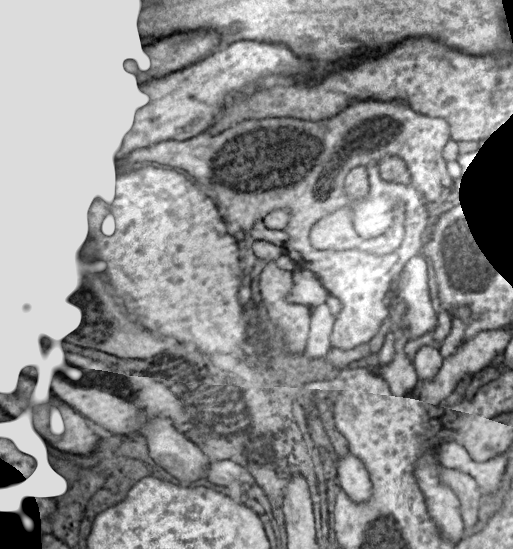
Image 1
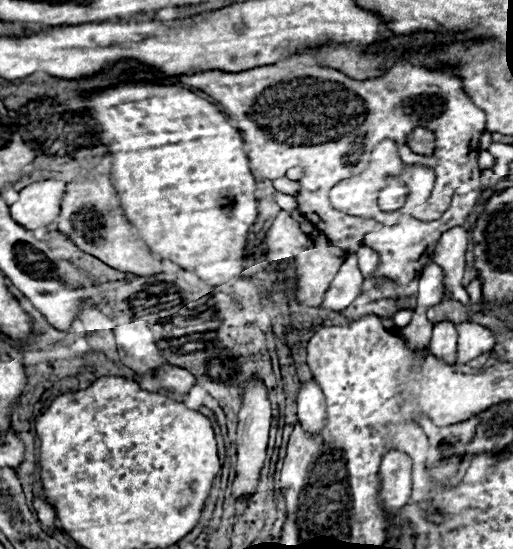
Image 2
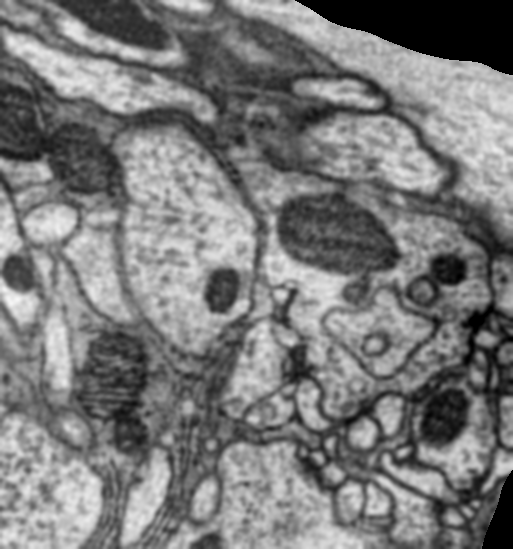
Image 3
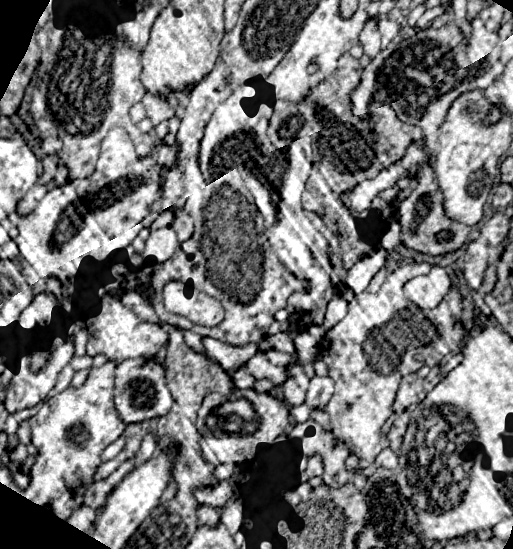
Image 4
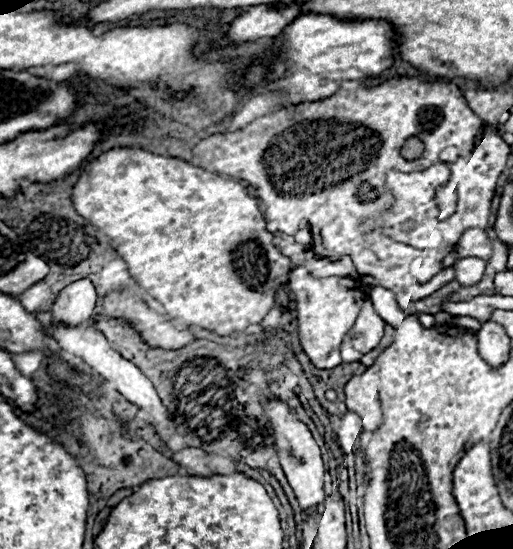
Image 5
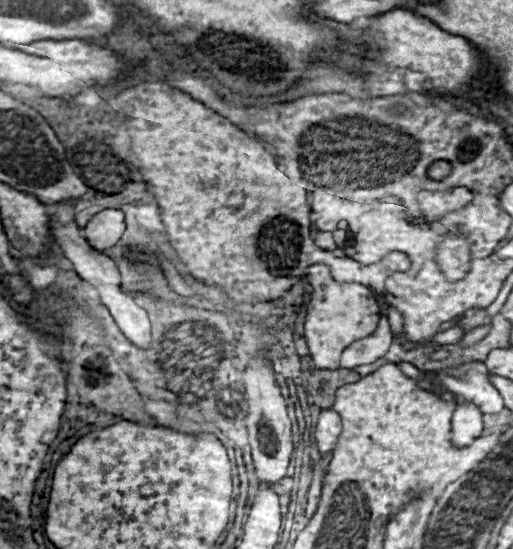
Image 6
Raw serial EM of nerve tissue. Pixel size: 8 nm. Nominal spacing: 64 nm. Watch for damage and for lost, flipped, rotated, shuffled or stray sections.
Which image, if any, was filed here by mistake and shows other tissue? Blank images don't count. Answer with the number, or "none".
4

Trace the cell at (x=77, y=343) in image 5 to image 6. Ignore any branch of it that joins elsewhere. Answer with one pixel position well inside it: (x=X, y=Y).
(x=99, y=270)

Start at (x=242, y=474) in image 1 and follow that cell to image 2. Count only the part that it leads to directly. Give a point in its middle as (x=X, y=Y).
(x=182, y=382)

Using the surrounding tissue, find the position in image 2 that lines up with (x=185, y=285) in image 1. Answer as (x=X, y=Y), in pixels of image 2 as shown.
(x=199, y=217)

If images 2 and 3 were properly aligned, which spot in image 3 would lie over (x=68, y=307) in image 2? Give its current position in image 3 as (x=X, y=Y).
(x=39, y=334)

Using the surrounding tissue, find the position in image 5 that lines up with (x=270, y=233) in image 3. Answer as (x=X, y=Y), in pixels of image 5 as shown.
(x=261, y=190)

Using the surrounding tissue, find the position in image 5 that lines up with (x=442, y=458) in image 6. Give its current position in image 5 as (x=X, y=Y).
(x=480, y=392)

